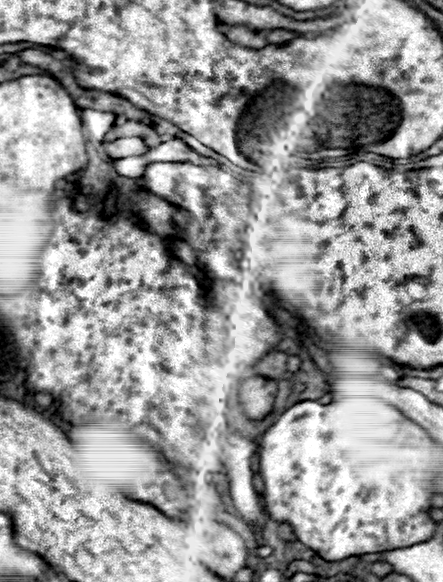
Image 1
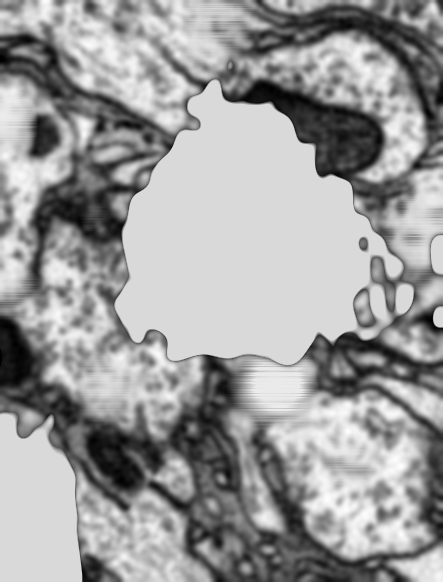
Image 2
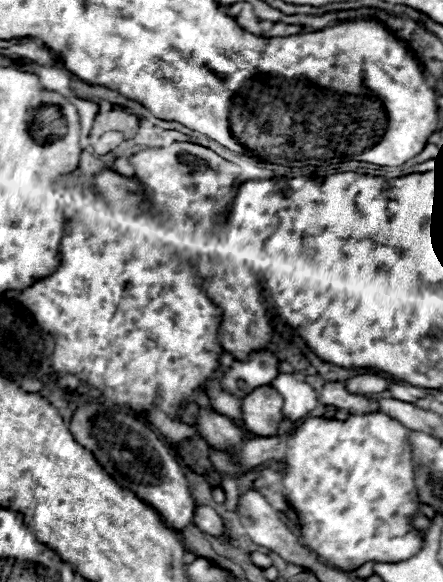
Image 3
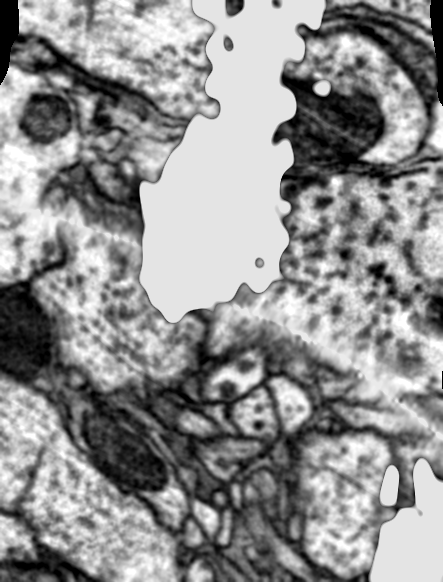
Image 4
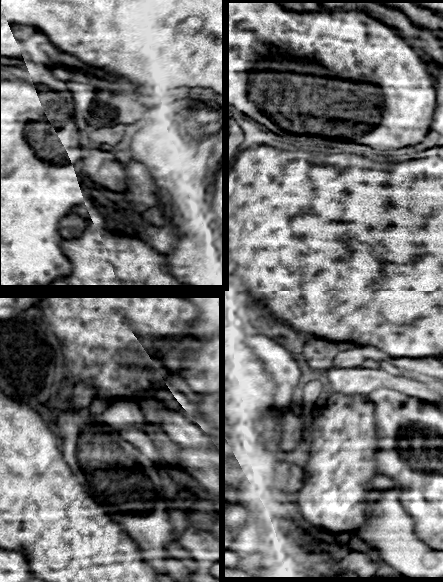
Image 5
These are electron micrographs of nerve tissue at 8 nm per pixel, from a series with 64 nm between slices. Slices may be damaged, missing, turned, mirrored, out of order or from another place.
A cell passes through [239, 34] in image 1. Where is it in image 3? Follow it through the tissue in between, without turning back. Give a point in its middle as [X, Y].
[244, 14]

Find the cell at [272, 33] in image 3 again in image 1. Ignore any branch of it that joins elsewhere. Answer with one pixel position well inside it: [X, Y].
[280, 36]

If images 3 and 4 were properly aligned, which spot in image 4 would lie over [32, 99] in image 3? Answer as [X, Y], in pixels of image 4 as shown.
[37, 95]

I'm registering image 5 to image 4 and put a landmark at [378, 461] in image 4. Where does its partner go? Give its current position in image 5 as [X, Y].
[363, 415]

